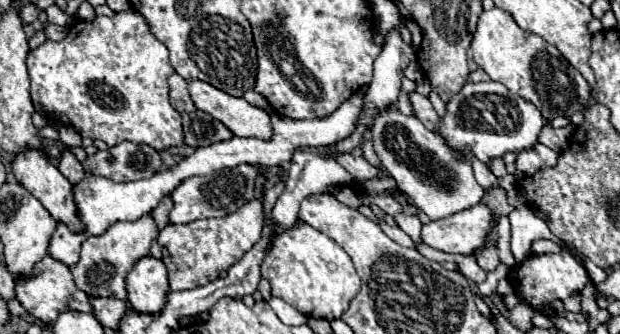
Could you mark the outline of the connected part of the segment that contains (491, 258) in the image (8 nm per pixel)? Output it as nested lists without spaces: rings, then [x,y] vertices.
[[[492,231],[484,243],[484,247],[480,247],[478,251],[472,253],[476,257],[476,263],[486,271],[494,271],[496,267],[500,265],[500,259],[498,259],[498,233]]]

